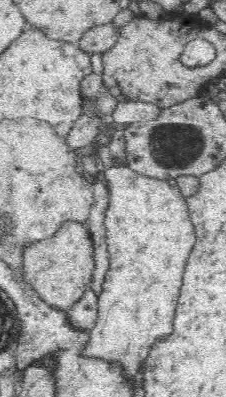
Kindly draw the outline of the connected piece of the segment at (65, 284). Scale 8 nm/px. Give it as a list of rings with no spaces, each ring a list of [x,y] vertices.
[[[63,222],[59,229],[46,239],[35,240],[29,245],[23,247],[21,251],[21,270],[19,274],[21,279],[32,288],[34,291],[49,307],[57,311],[63,311],[69,307],[73,300],[78,298],[82,292],[84,285],[91,279],[93,269],[92,259],[92,244],[88,235],[87,227],[81,222]]]

